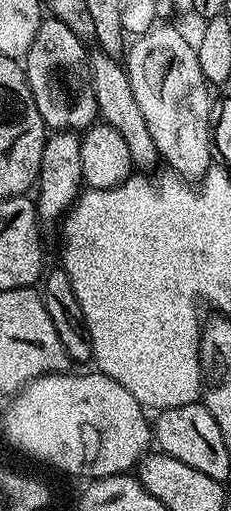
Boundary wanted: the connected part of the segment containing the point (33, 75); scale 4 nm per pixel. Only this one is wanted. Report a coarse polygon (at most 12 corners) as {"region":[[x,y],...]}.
{"region":[[43,17],[24,59],[51,131],[99,121],[88,50]]}

